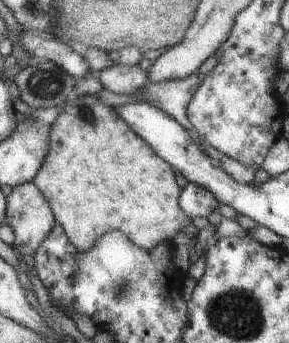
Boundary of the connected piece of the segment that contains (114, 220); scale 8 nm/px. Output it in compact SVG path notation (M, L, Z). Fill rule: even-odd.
M95 93L82 94L81 96L76 95L76 98L72 98L72 100L68 100L68 102L65 101L64 106L62 106L62 110L60 110L60 113L53 119L49 126L48 152L46 152L46 156L44 156L42 164L38 167L38 170L31 178L31 181L42 193L42 196L46 198L46 202L48 202L53 212L55 221L62 226L64 234L66 234L66 238L68 238L68 240L74 245L76 250L79 250L80 252L90 250L90 248L94 246L94 242L96 242L102 234L112 231L124 234L124 236L126 236L134 246L142 248L142 250L150 250L157 244L160 244L160 242L164 242L164 240L170 241L177 232L184 231L184 227L187 225L187 221L189 219L188 216L180 210L178 196L181 192L181 188L176 184L172 168L170 168L170 165L166 161L162 160L162 158L157 154L154 154L152 148L150 148L142 138L136 136L136 134L128 128L128 124L126 124L126 122L122 122L122 120L120 120L120 116L114 112L113 105L100 102L100 100L98 100L98 94Z

